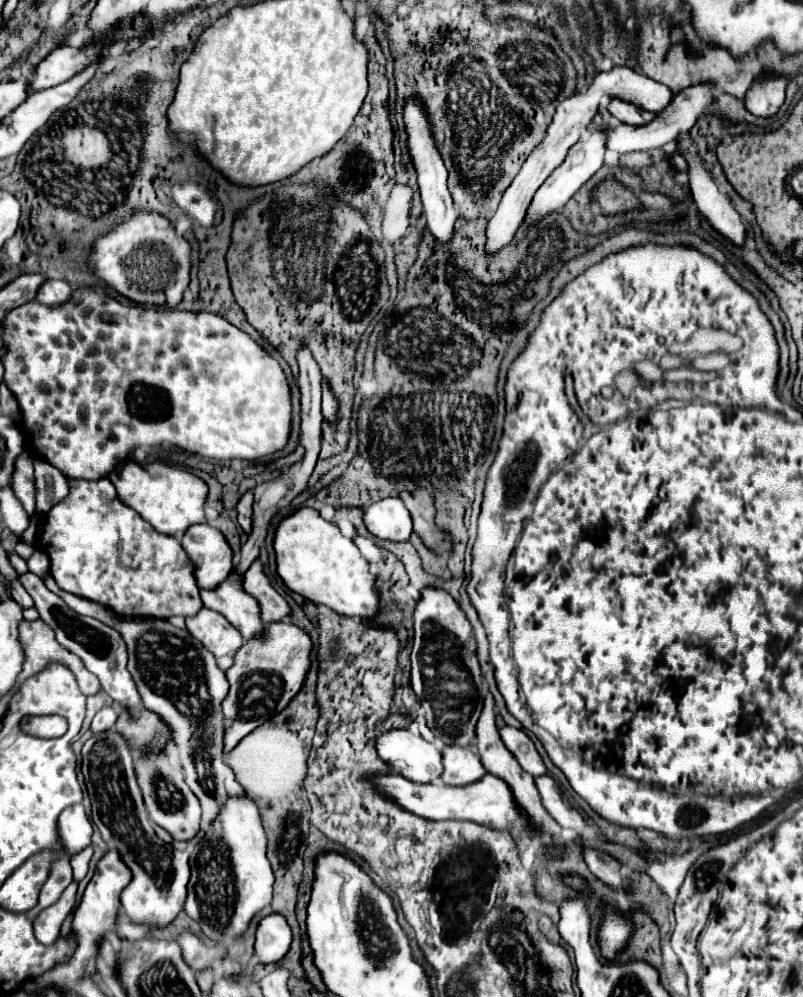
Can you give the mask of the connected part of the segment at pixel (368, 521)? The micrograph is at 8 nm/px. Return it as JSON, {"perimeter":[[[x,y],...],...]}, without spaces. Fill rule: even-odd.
{"perimeter":[[[384,498],[374,502],[364,512],[366,528],[384,540],[406,542],[414,532],[412,516],[400,498]]]}

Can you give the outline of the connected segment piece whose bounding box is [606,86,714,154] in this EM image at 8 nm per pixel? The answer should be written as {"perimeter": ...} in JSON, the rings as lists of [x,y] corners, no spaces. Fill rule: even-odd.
{"perimeter":[[[690,86],[682,92],[678,92],[672,98],[672,104],[668,104],[668,108],[656,116],[650,124],[646,126],[628,126],[628,124],[608,124],[608,144],[606,150],[618,152],[618,154],[628,154],[628,152],[638,152],[638,150],[654,150],[654,148],[662,148],[662,146],[670,146],[674,140],[678,140],[678,136],[686,134],[694,122],[698,120],[700,112],[714,100],[712,90],[708,86]]]}

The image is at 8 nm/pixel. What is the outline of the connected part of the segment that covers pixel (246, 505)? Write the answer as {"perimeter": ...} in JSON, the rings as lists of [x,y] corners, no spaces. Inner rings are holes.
{"perimeter":[[[248,490],[242,498],[240,498],[240,502],[238,502],[238,506],[236,506],[236,510],[238,510],[238,524],[246,530],[246,532],[250,532],[250,526],[252,526],[252,502],[254,502],[254,492],[252,490]]]}

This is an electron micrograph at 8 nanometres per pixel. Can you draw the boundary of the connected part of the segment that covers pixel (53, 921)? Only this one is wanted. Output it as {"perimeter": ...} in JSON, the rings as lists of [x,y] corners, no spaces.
{"perimeter":[[[72,882],[72,884],[68,886],[68,890],[60,896],[60,900],[58,900],[56,904],[52,904],[52,908],[40,912],[40,916],[36,918],[36,922],[34,922],[34,932],[36,932],[38,942],[42,942],[44,946],[50,946],[50,944],[54,944],[54,942],[58,940],[62,922],[66,920],[66,916],[68,916],[70,910],[74,908],[76,888],[78,888],[78,884]]]}

